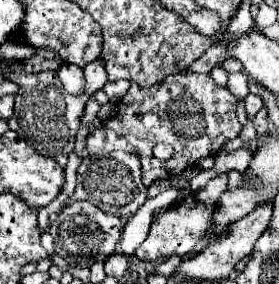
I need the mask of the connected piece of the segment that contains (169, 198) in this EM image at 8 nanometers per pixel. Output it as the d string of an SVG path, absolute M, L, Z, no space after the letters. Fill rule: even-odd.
M168 188L162 194L158 194L156 198L150 198L144 203L142 208L128 220L123 228L120 239L122 252L127 256L132 256L136 248L147 238L150 226L152 224L152 216L162 206L168 206L176 200L178 190L176 188Z

